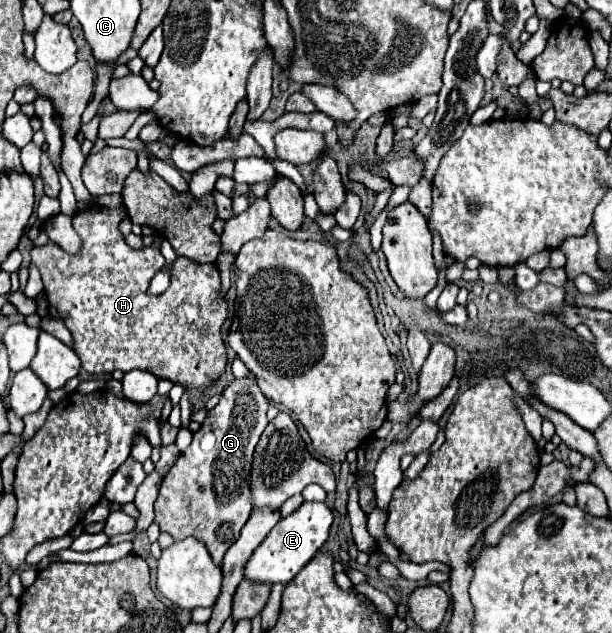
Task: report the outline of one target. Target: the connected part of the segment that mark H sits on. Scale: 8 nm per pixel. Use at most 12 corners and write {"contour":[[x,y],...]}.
{"contour":[[121,207],[77,211],[81,251],[31,249],[49,315],[89,373],[205,389],[227,363],[217,265],[161,235],[131,249]]}

